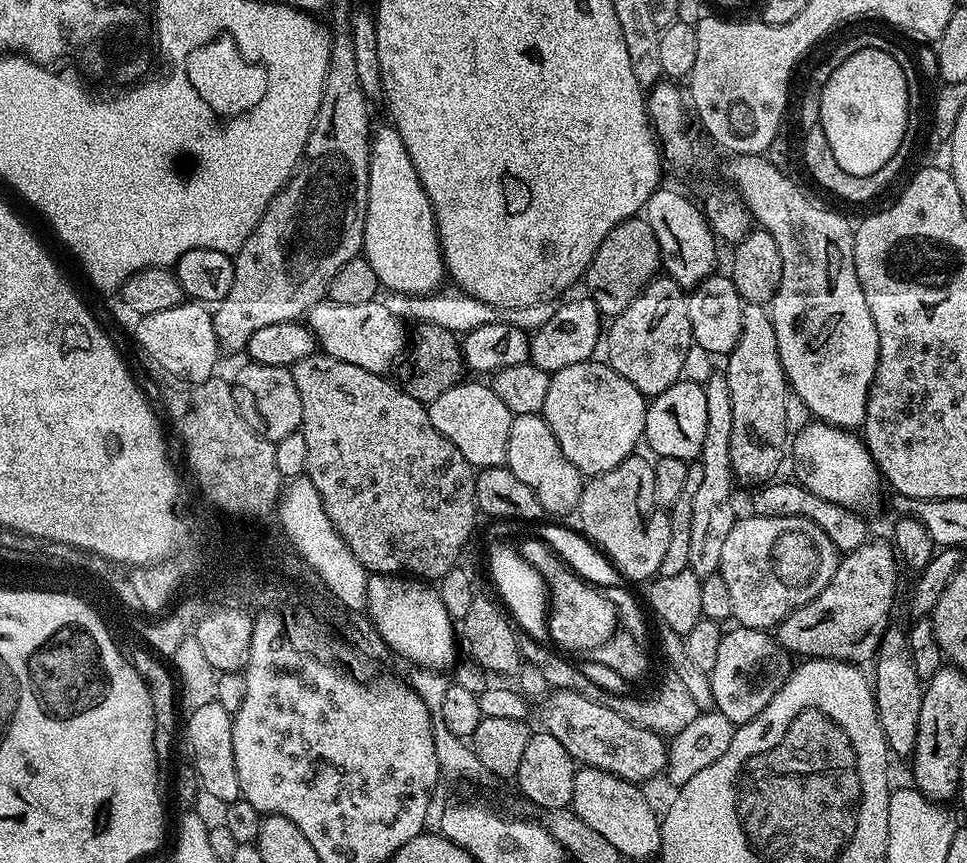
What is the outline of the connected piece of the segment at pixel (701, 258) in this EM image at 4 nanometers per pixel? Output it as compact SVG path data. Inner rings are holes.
M657 187L656 193L648 199L646 219L650 230L654 230L654 238L658 238L663 271L679 282L681 288L691 290L717 271L718 241L697 201L695 204L690 197L672 188Z

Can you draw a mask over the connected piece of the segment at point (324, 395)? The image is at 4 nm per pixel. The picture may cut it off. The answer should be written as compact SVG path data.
M317 350L311 356L302 358L297 364L291 365L294 386L298 386L298 394L302 394L302 433L306 440L306 475L318 490L324 503L328 517L338 530L346 546L358 558L360 565L372 574L407 574L412 578L419 578L425 582L439 581L451 568L457 567L460 551L468 544L472 531L476 528L476 472L472 463L464 457L462 450L454 446L430 422L430 414L425 405L419 404L410 394L401 390L399 383L392 384L387 375L370 370L362 370L362 366L354 366L350 362L342 362L333 356L325 356Z

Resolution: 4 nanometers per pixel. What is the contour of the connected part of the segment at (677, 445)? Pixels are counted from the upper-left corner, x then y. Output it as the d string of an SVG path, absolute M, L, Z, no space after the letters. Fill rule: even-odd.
M681 378L648 404L643 439L646 444L648 440L649 446L656 451L655 455L657 457L678 458L685 462L695 461L702 450L702 438L706 438L706 394L704 393L704 384L695 384L692 380Z

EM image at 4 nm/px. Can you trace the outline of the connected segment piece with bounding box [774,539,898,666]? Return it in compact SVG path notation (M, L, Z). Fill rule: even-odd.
M873 539L853 552L847 553L836 568L834 578L808 604L789 612L787 618L780 621L774 629L774 639L785 652L796 658L827 658L846 660L850 664L863 665L863 660L871 661L880 649L880 638L890 626L888 611L892 608L892 599L896 596L896 568L898 557L891 543Z

